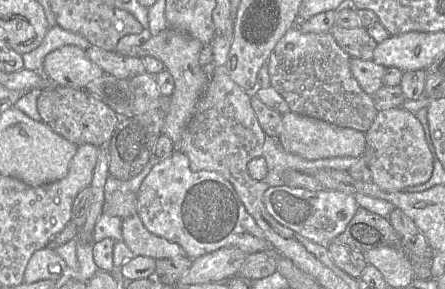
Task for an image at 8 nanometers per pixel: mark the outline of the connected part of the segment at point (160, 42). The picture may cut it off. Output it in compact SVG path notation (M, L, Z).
M167 27L158 35L152 36L143 45L130 47L119 53L124 56L140 58L153 56L159 59L164 64L165 69L172 75L174 79L174 90L170 97L170 106L164 120L162 134L165 134L171 139L174 144L174 150L179 148L183 131L190 121L195 106L204 93L210 79L203 72L199 64L199 56L202 48L203 44L199 40Z

